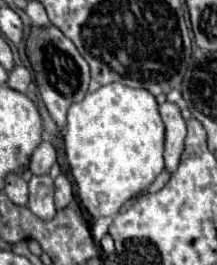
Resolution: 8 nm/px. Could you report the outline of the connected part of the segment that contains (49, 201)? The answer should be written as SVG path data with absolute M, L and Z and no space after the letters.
M32 176L30 184L30 204L28 208L42 220L52 220L54 208L54 182L50 176Z

